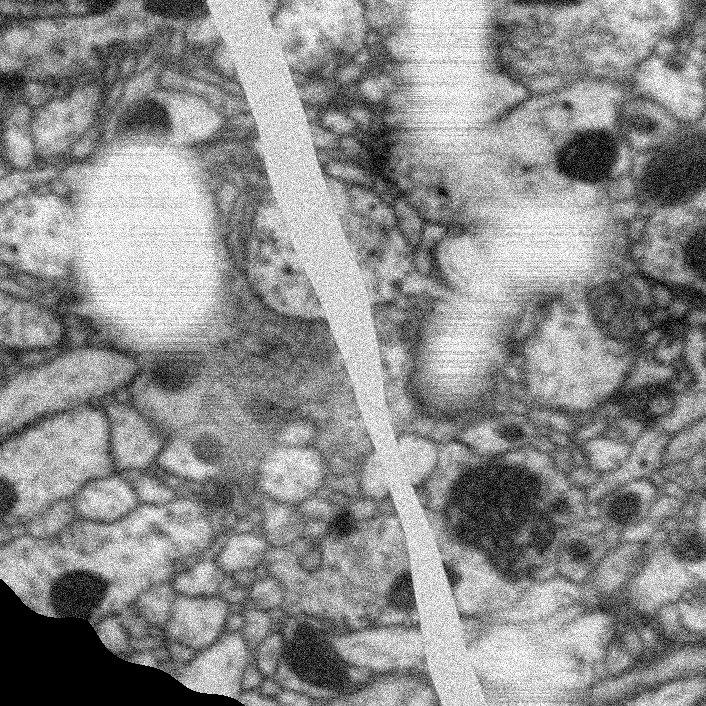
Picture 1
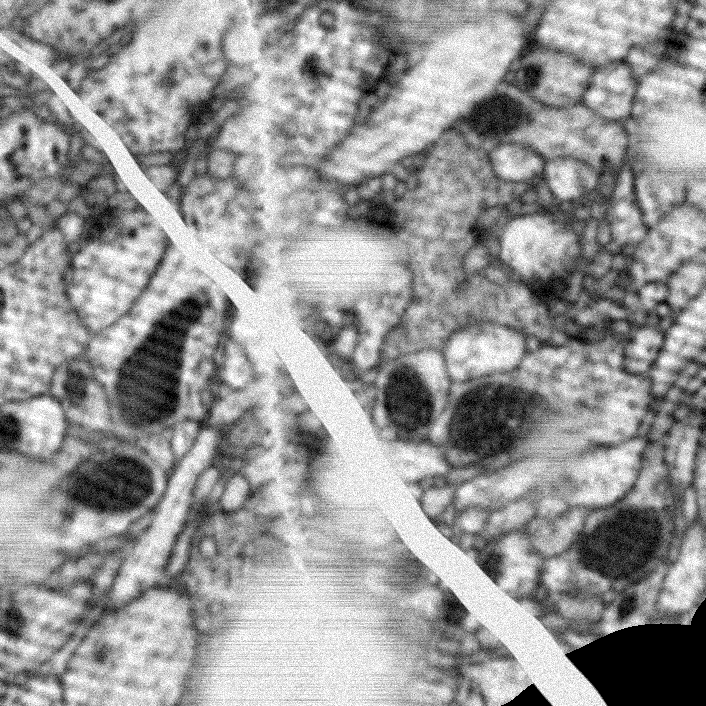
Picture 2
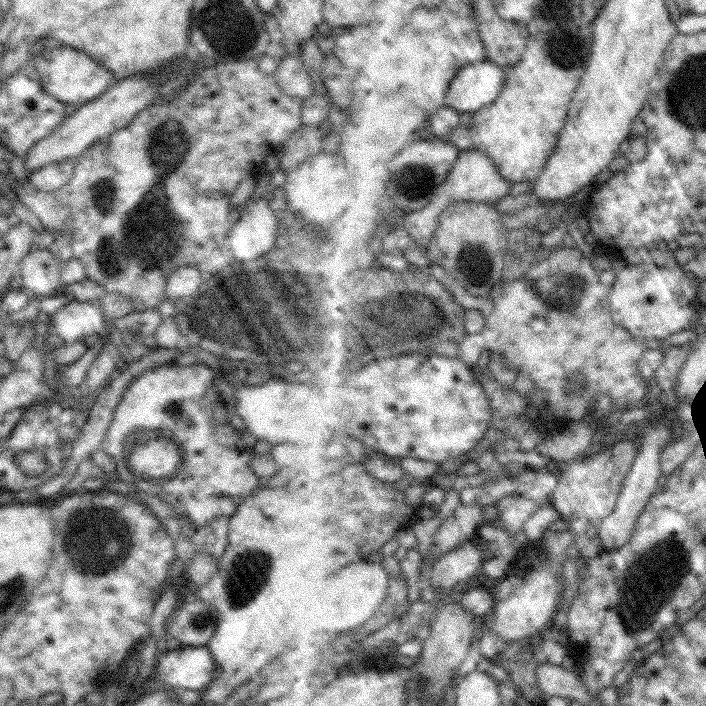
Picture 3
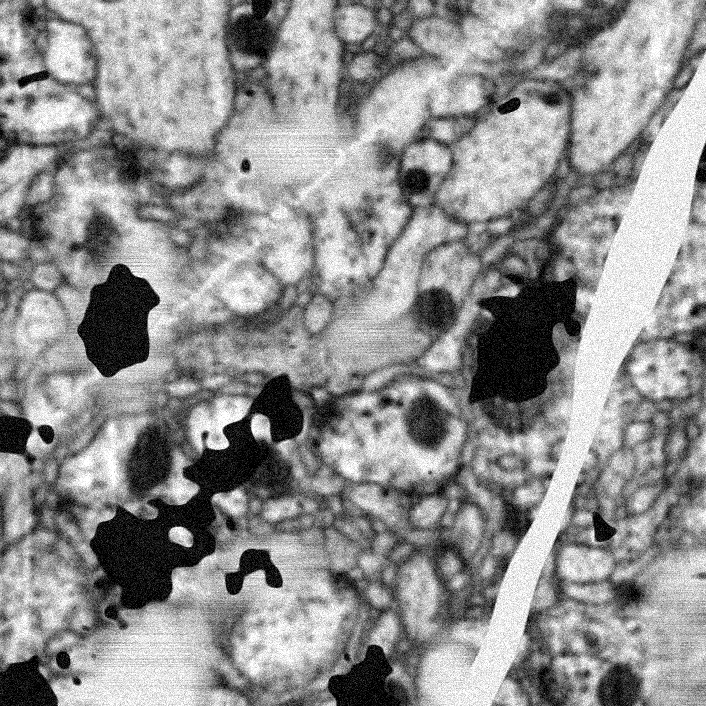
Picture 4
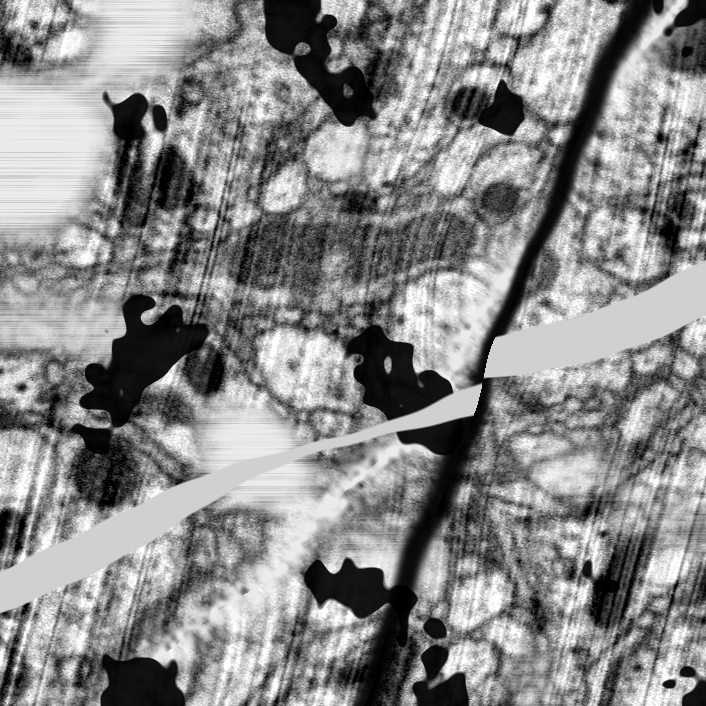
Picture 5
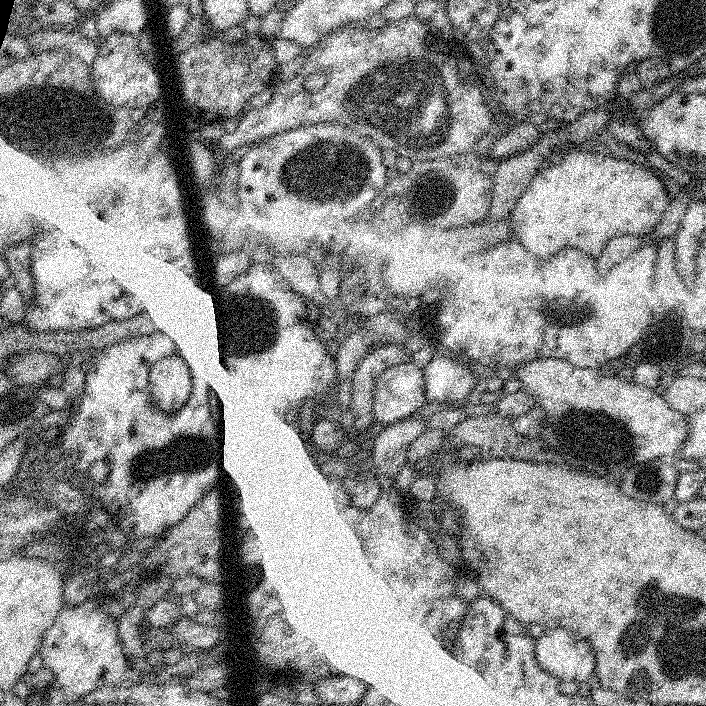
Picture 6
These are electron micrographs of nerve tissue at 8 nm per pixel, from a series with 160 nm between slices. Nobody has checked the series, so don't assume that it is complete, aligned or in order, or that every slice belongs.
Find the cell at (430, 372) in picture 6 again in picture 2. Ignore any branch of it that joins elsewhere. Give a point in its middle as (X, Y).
(544, 253)

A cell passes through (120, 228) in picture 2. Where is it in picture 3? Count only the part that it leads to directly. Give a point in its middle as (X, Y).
(348, 599)

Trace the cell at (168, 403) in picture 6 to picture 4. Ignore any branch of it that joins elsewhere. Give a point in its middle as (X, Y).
(220, 528)

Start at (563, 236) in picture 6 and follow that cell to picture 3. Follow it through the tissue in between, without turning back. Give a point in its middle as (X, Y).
(518, 131)

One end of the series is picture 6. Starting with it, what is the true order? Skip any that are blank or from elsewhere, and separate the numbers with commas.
6, 4, 5, 3, 1, 2

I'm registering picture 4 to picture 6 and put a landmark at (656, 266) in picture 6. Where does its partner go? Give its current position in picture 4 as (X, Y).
(469, 80)

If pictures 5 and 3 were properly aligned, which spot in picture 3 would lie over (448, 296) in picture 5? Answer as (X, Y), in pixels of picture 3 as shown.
(423, 381)

